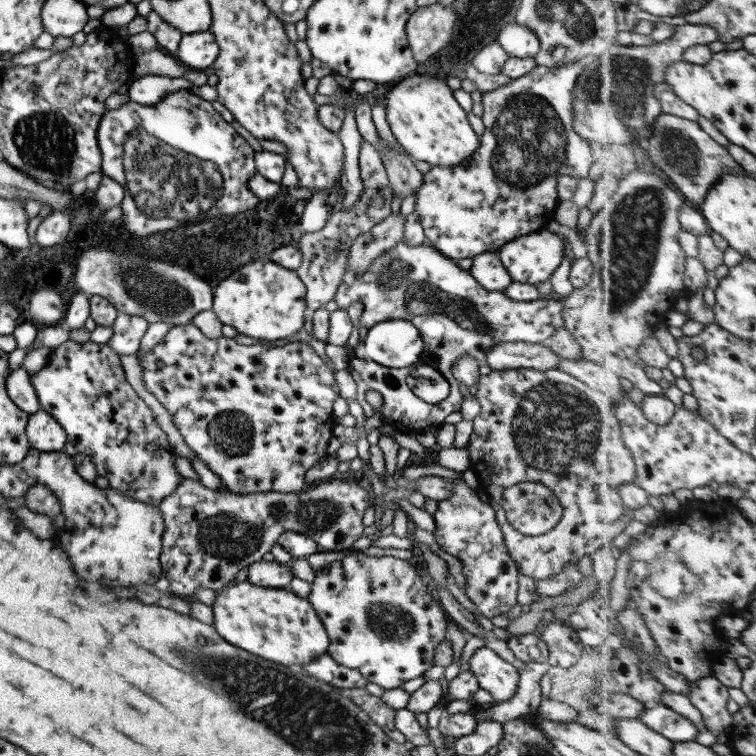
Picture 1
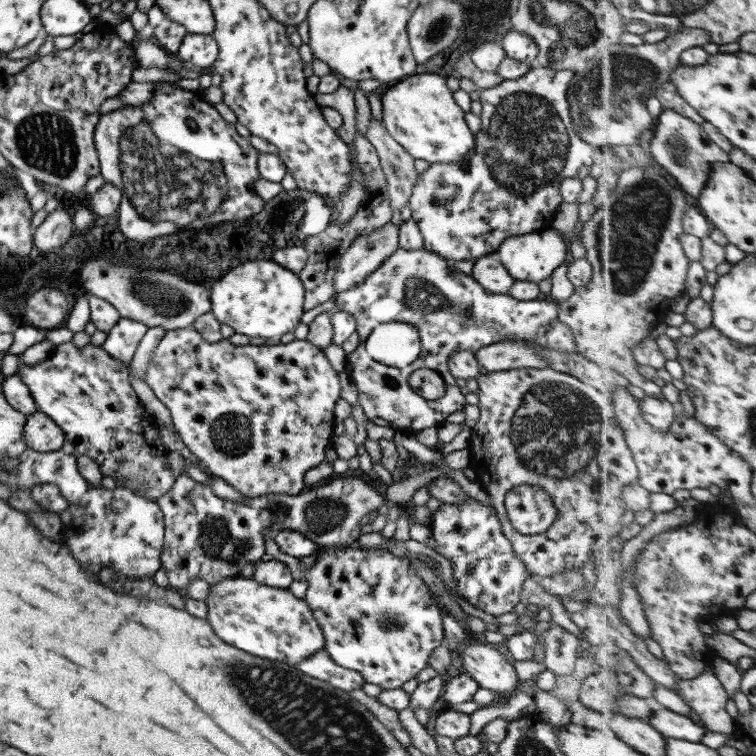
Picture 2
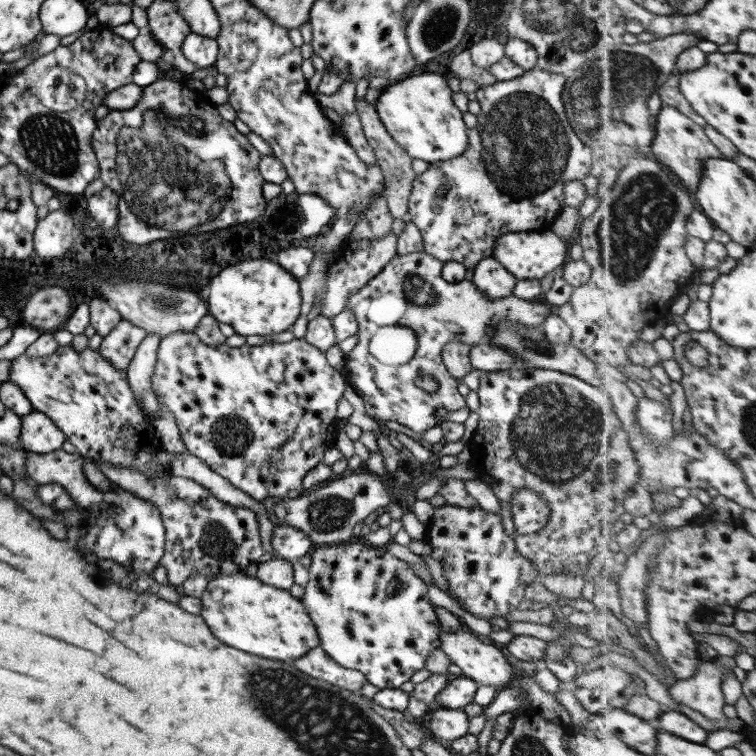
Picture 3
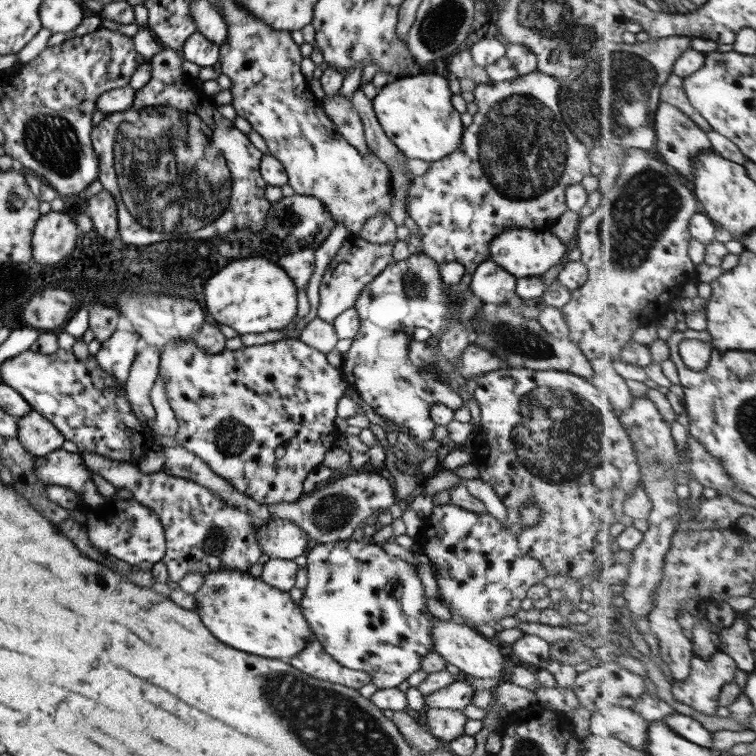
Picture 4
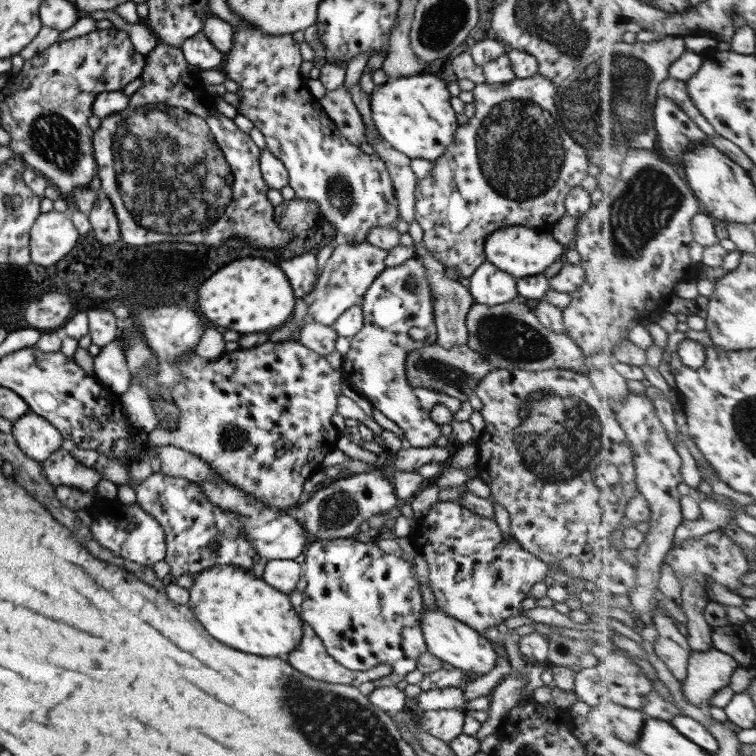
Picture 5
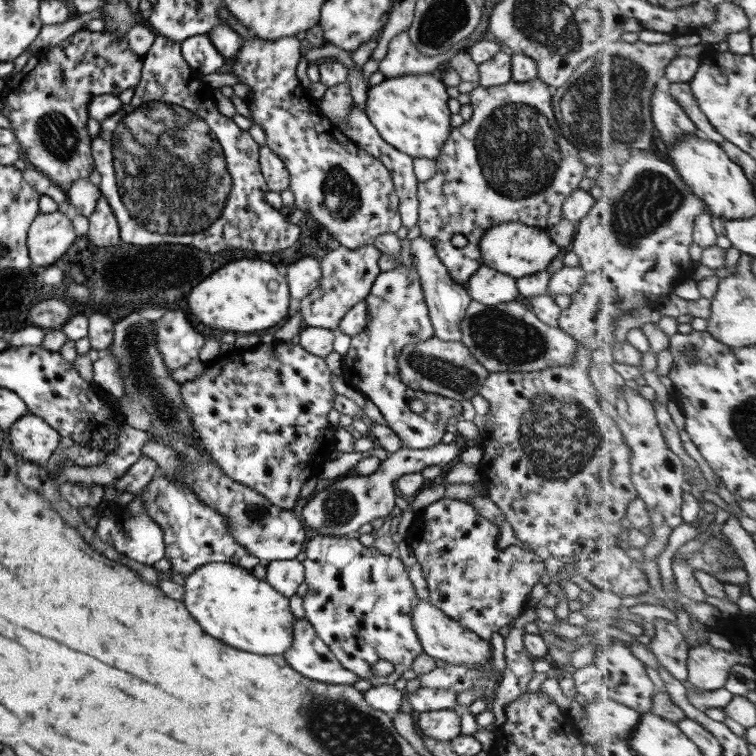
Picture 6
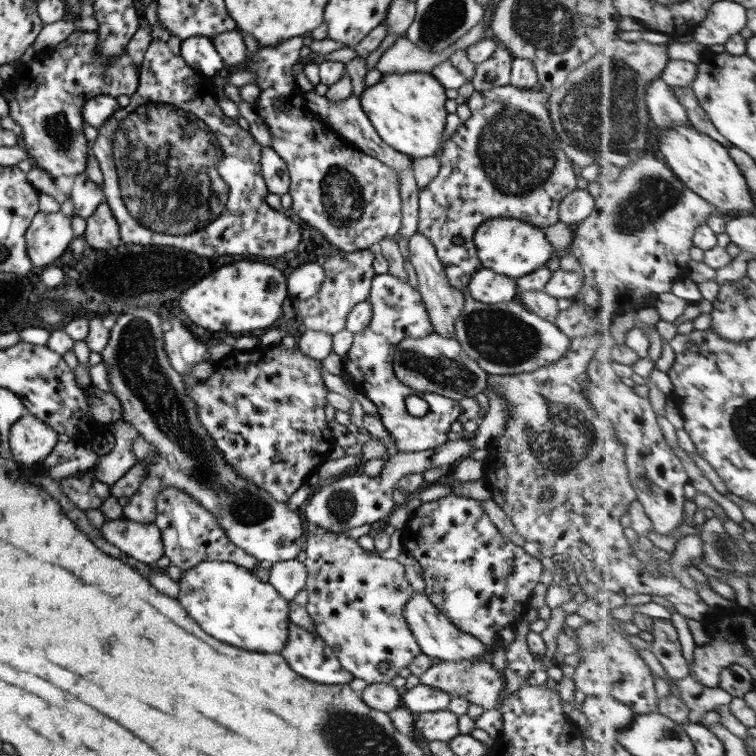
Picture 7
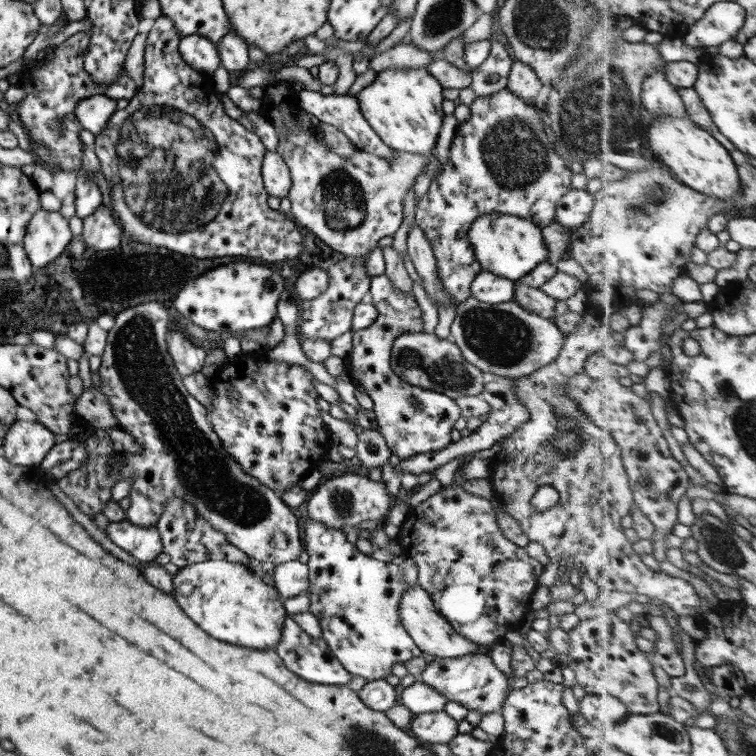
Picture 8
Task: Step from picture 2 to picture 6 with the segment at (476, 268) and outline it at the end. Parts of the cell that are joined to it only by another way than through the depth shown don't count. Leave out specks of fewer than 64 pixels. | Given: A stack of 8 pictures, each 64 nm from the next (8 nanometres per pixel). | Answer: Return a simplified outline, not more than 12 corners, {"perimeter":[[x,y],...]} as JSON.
{"perimeter":[[484,264],[467,281],[486,306],[516,301],[517,279]]}

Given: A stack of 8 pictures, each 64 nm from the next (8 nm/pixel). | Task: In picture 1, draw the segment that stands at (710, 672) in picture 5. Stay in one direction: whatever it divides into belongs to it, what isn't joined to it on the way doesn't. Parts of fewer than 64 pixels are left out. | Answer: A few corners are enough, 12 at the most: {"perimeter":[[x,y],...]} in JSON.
{"perimeter":[[714,675],[692,682],[688,696],[708,729],[726,732],[735,716],[730,690]]}

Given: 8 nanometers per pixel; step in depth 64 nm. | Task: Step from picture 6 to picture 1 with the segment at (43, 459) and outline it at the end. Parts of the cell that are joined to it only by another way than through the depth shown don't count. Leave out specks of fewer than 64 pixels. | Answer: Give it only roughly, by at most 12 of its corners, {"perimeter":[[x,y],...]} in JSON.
{"perimeter":[[42,409],[29,415],[30,447],[63,451],[67,434]]}

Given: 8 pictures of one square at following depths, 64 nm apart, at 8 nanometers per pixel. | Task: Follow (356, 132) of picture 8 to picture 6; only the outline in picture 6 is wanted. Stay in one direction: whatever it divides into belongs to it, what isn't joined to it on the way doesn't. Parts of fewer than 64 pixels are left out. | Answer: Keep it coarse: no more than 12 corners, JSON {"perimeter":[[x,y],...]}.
{"perimeter":[[353,102],[340,134],[388,168],[401,226],[417,225],[413,158],[390,146]]}

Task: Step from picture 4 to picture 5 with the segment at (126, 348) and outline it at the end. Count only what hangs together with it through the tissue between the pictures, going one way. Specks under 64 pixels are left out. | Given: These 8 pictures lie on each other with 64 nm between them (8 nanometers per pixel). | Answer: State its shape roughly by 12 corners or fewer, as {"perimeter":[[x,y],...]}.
{"perimeter":[[118,336],[93,357],[94,374],[120,396],[132,376]]}

